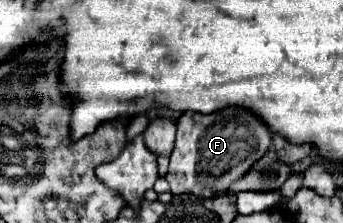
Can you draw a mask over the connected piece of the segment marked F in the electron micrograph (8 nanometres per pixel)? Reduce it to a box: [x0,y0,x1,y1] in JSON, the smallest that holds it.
[164,106,272,198]

